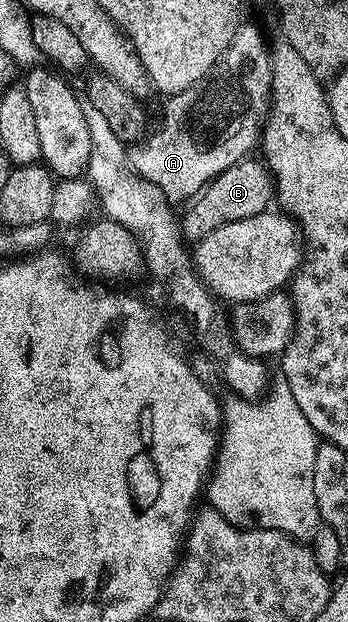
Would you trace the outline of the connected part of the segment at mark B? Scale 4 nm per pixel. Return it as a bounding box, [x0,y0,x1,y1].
[180,158,276,238]

